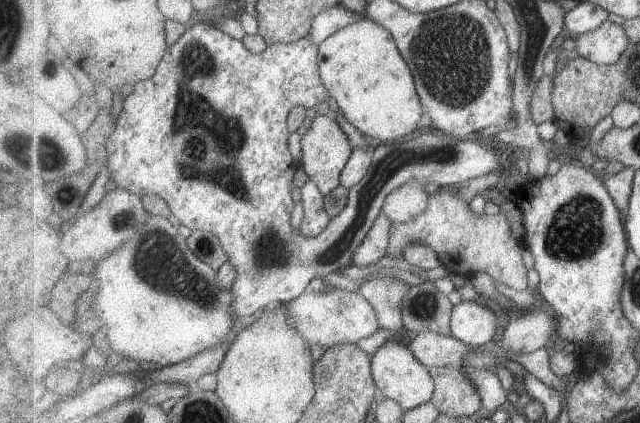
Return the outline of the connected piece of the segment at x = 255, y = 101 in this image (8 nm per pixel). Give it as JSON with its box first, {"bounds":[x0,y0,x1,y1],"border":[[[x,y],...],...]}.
{"bounds":[109,20,520,318],"border":[[[195,20],[179,41],[168,47],[155,75],[134,85],[131,97],[125,101],[117,129],[109,137],[109,173],[118,188],[137,196],[159,196],[183,226],[212,232],[220,239],[221,246],[228,253],[228,261],[236,270],[236,281],[230,289],[236,299],[232,301],[232,313],[237,318],[253,316],[277,303],[292,301],[308,290],[317,277],[340,273],[349,267],[357,249],[380,217],[387,197],[407,183],[419,181],[439,186],[455,185],[494,172],[501,175],[505,170],[507,174],[502,192],[508,199],[514,199],[520,190],[508,179],[520,152],[511,153],[507,146],[497,147],[480,134],[458,139],[436,130],[425,130],[402,141],[380,143],[373,150],[367,175],[350,190],[348,205],[341,214],[332,217],[328,228],[318,237],[302,235],[292,225],[294,203],[291,193],[297,165],[287,147],[291,135],[287,117],[295,105],[306,110],[315,108],[317,103],[329,96],[320,77],[319,49],[306,37],[289,44],[274,44],[260,54],[253,54],[243,41],[229,37],[213,25]]]}

